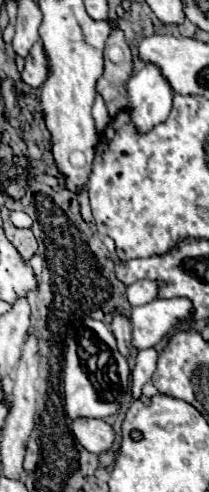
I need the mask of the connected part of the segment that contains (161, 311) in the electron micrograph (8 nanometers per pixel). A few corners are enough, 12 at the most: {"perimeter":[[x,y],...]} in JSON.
{"perimeter":[[155,299],[131,311],[131,347],[155,347],[179,321],[189,299]]}

